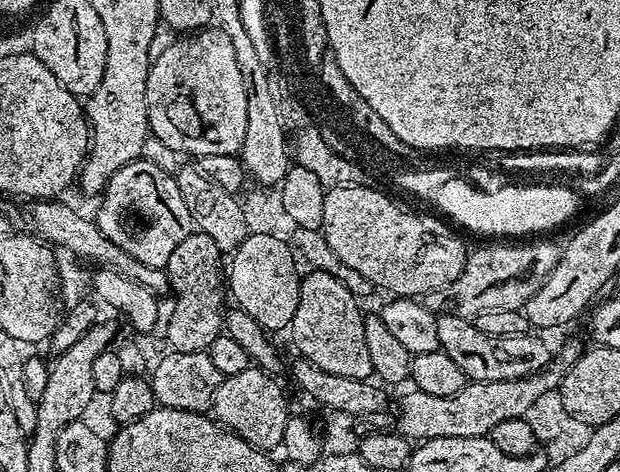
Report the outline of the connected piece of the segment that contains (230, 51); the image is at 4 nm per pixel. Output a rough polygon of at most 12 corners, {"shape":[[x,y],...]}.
{"shape":[[223,29],[159,52],[152,139],[240,153],[247,93]]}

